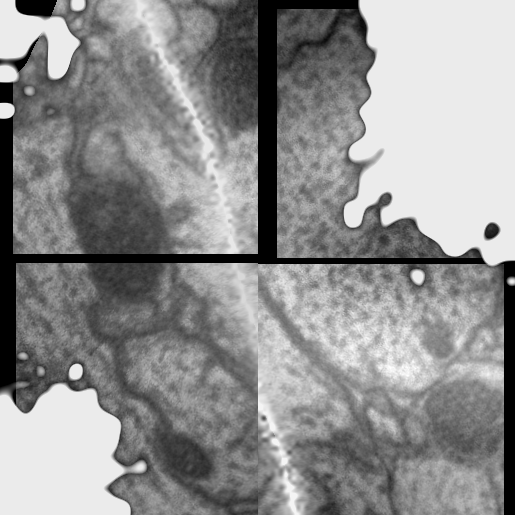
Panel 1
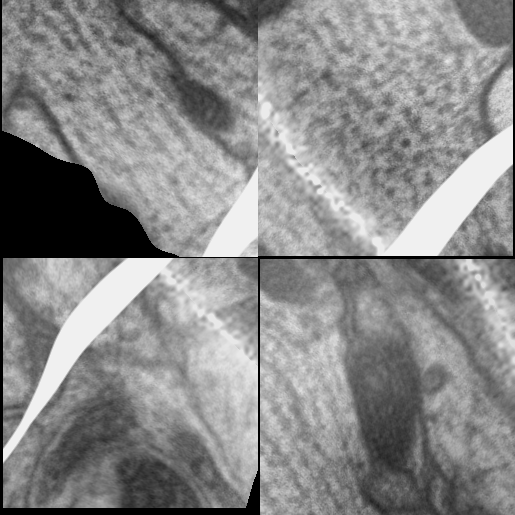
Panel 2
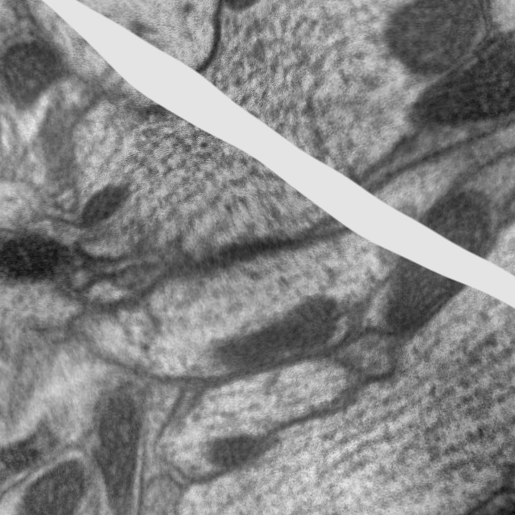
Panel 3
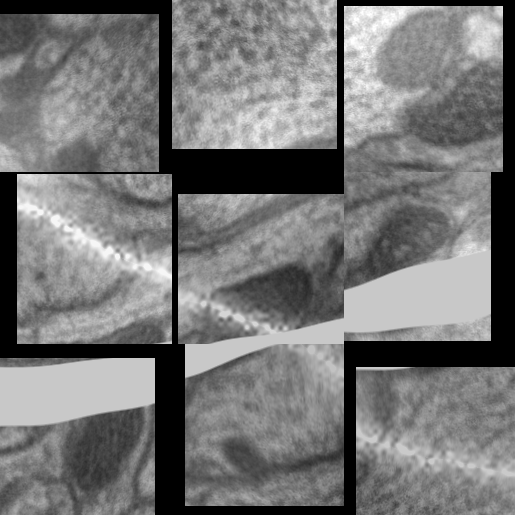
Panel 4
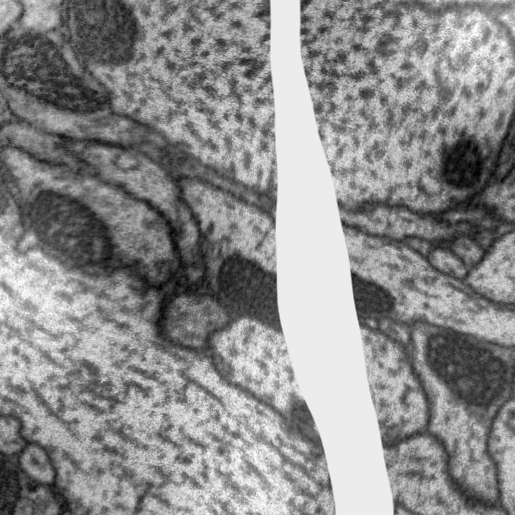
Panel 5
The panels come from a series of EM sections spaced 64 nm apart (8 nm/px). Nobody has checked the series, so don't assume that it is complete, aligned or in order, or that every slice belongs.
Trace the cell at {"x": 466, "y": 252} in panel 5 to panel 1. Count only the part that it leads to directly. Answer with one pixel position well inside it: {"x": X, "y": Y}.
{"x": 415, "y": 434}

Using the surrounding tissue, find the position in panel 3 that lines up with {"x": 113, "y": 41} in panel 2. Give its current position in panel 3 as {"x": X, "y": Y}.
{"x": 330, "y": 440}

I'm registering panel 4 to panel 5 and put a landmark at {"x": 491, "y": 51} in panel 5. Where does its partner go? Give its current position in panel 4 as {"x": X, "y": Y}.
{"x": 80, "y": 72}

